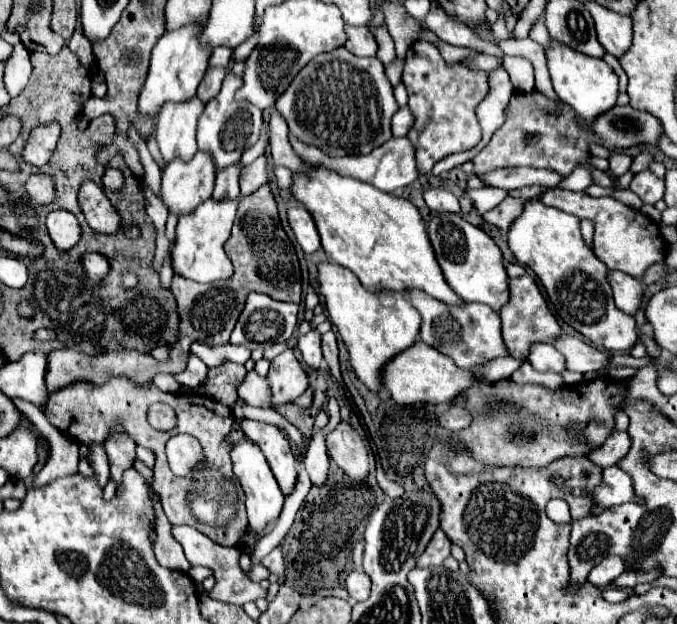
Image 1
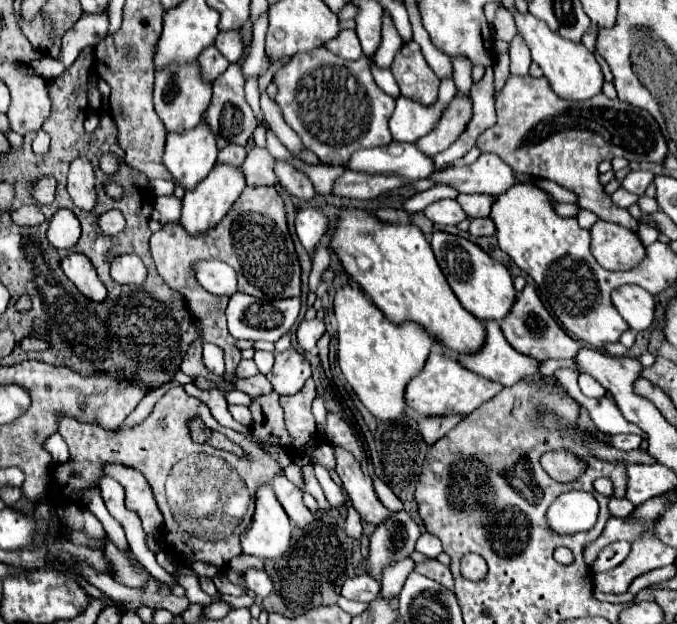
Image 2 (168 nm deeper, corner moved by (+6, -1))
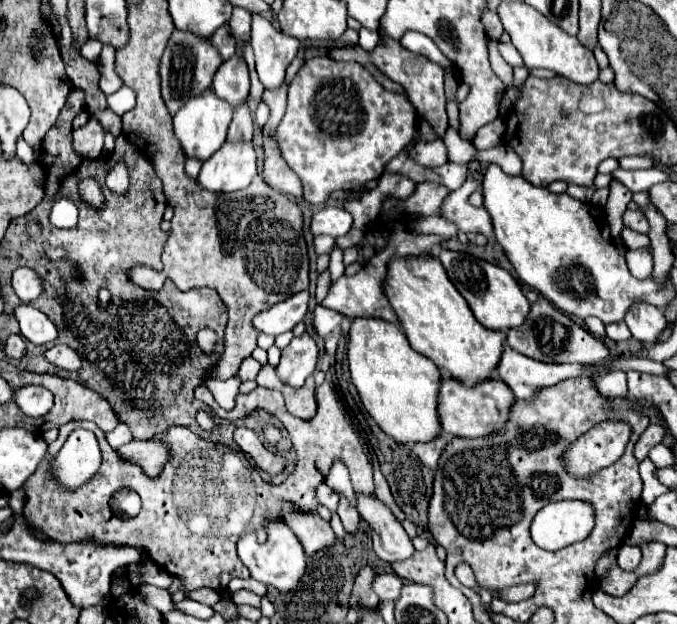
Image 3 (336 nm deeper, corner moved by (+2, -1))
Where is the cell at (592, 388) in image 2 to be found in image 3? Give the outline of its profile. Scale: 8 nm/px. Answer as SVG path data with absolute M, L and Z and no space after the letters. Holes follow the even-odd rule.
M610 372L606 376L596 378L598 390L606 392L606 396L626 396L626 372Z

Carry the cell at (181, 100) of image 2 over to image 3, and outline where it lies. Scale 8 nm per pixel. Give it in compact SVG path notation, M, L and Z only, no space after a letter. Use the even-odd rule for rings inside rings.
M174 30L168 40L168 46L164 50L162 62L160 62L162 98L164 98L170 114L174 114L186 100L190 100L198 92L204 92L206 88L210 88L212 78L220 64L222 64L222 58L218 54L218 50L212 46L210 38L200 38L188 30Z

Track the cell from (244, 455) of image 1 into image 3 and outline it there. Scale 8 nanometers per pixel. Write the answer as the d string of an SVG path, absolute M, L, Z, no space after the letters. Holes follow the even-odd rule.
M284 520L268 522L266 532L268 532L268 540L264 544L256 542L256 538L252 534L240 538L240 542L238 542L240 560L250 570L254 580L258 580L266 586L274 586L282 594L296 590L300 578L306 572L306 554L304 554L302 544L298 544L298 538L294 536L294 532L290 532L290 526Z

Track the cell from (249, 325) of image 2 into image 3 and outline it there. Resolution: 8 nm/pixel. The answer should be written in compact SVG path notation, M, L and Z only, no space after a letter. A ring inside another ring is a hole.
M308 290L298 292L298 294L290 296L290 300L284 300L266 312L260 312L254 318L254 326L258 326L260 332L266 332L270 336L288 332L300 320L304 320L304 316L308 312L308 300L310 300Z

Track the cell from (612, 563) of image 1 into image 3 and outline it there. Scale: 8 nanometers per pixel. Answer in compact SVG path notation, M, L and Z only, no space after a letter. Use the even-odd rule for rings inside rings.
M624 544L624 546L620 546L620 550L618 550L618 566L620 566L622 570L626 570L626 572L636 570L636 568L640 566L640 558L642 558L642 552L640 552L638 546L628 546L628 544Z

